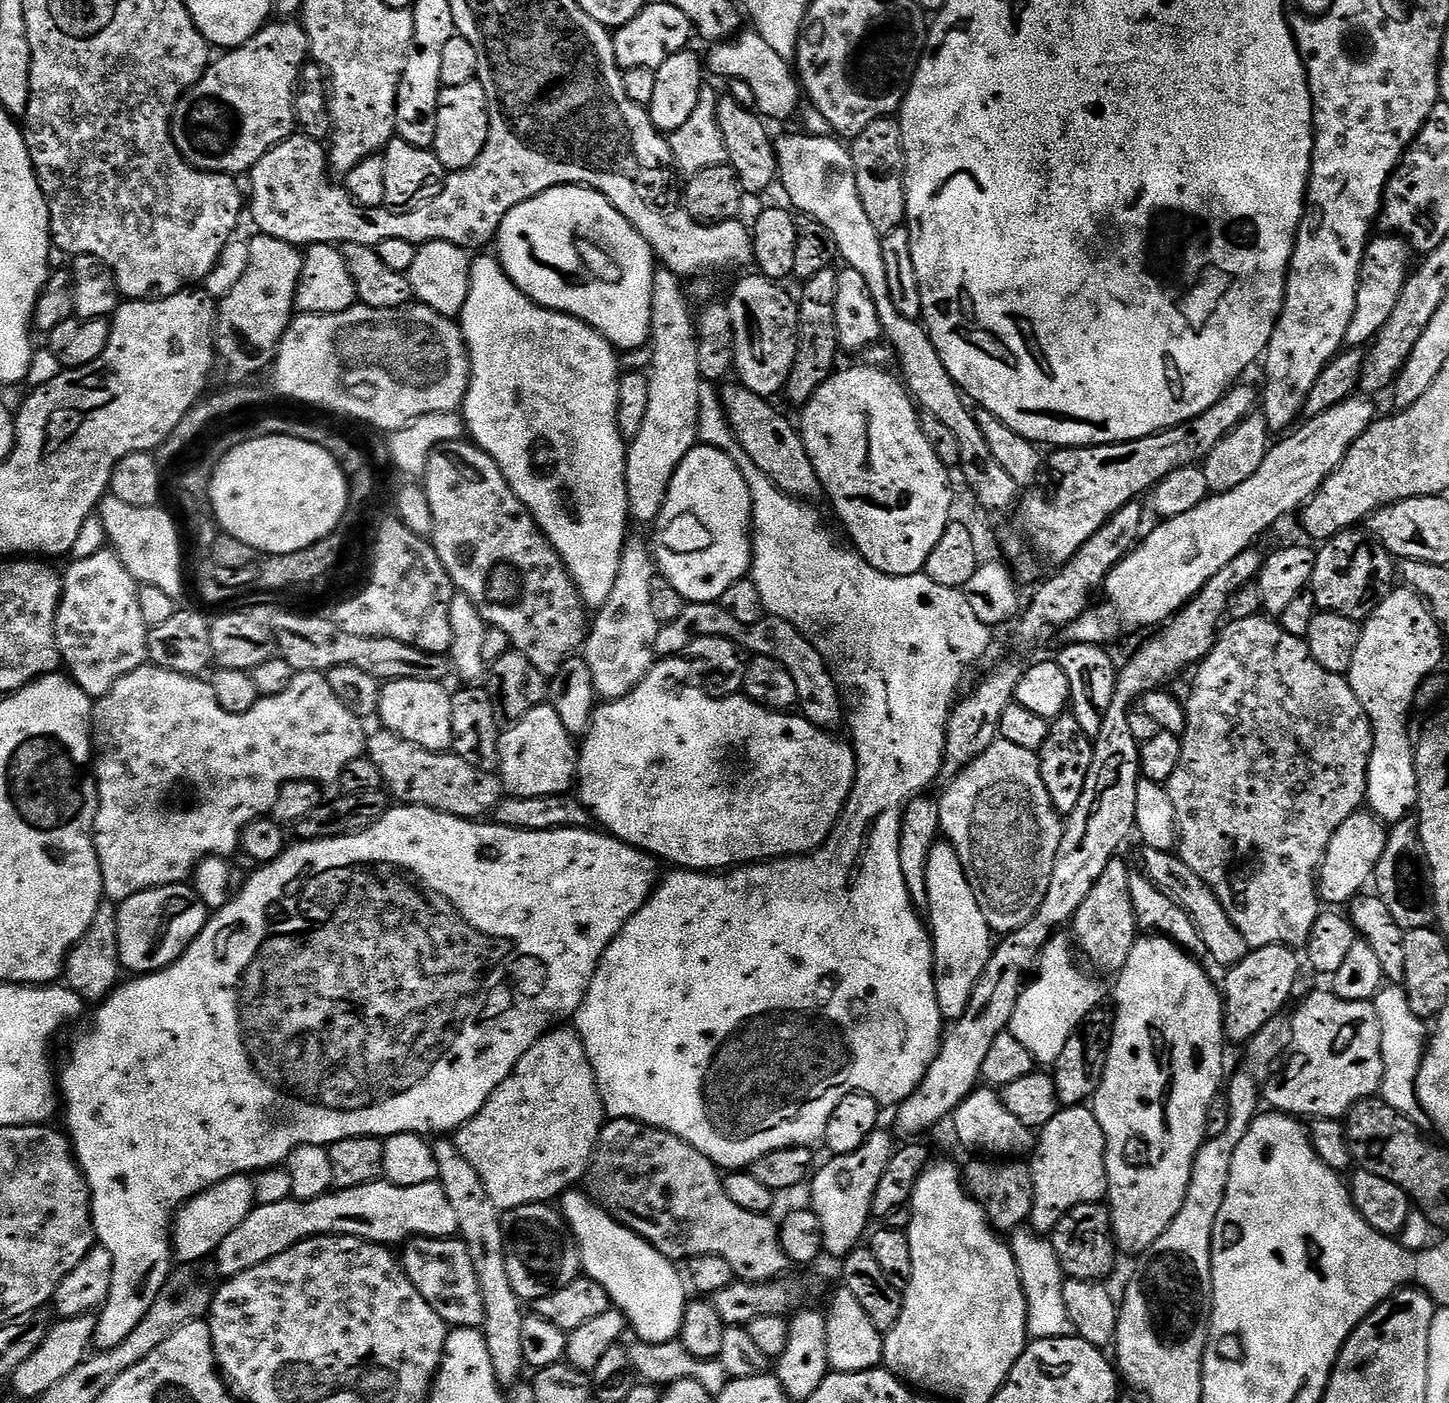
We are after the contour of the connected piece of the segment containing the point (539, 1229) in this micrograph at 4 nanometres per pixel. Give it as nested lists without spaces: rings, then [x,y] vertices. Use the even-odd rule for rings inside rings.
[[[543,1203],[507,1209],[502,1216],[502,1230],[510,1286],[514,1286],[521,1301],[546,1298],[546,1294],[570,1286],[581,1275],[580,1248],[567,1220],[555,1207]]]

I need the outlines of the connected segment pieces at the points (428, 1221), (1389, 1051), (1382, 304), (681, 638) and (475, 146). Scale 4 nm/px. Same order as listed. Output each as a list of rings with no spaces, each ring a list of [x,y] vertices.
[[[381,1178],[373,1184],[333,1190],[313,1200],[286,1199],[269,1204],[257,1203],[246,1222],[241,1222],[214,1253],[216,1272],[220,1278],[237,1276],[250,1266],[262,1266],[270,1258],[290,1250],[298,1242],[311,1236],[356,1236],[371,1244],[403,1245],[417,1237],[447,1240],[457,1235],[454,1209],[446,1199],[446,1190],[436,1181],[422,1182],[422,1186],[394,1186]]]
[[[1392,982],[1381,987],[1374,997],[1378,1022],[1382,1026],[1382,1082],[1378,1093],[1379,1099],[1385,1100],[1398,1114],[1410,1118],[1422,1130],[1429,1127],[1430,1121],[1426,1110],[1418,1102],[1416,1083],[1418,1082],[1418,1070],[1424,1061],[1426,1045],[1430,1040],[1430,1032],[1425,1021],[1410,1010],[1410,1002],[1406,998],[1403,987],[1399,983]]]
[[[1380,234],[1369,239],[1360,267],[1360,285],[1354,318],[1350,318],[1350,330],[1346,330],[1344,339],[1348,348],[1364,348],[1371,345],[1382,326],[1386,326],[1390,314],[1394,314],[1394,306],[1398,306],[1402,298],[1402,286],[1406,286],[1413,271],[1412,256],[1414,257],[1413,249],[1395,234]]]
[[[706,602],[685,603],[682,614],[669,624],[661,624],[658,630],[658,638],[656,639],[656,654],[660,658],[676,658],[681,654],[687,653],[690,642],[694,642],[698,638],[730,638],[738,646],[742,646],[745,652],[752,656],[761,656],[762,658],[774,658],[774,662],[778,662],[782,666],[786,666],[786,670],[790,670],[790,678],[794,678],[794,686],[798,686],[798,705],[799,715],[808,720],[815,728],[825,730],[836,730],[840,723],[845,723],[846,708],[840,705],[840,692],[838,681],[824,655],[819,652],[812,644],[807,636],[803,636],[797,628],[790,622],[786,622],[777,616],[765,615],[763,620],[754,622],[753,624],[743,624],[742,622],[734,622],[734,617],[726,614],[726,610],[722,610],[722,606],[718,602],[707,604]]]
[[[474,79],[464,83],[462,86],[450,86],[440,89],[438,98],[438,130],[434,130],[434,142],[431,151],[436,153],[438,162],[442,162],[445,173],[461,172],[466,170],[482,154],[486,146],[486,138],[490,134],[490,110],[488,109],[488,99],[486,90],[482,90],[482,82]]]

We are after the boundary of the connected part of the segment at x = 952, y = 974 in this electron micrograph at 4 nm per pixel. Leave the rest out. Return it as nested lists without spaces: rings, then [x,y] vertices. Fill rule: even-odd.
[[[937,842],[930,850],[926,862],[926,894],[926,920],[930,925],[932,941],[932,981],[936,1001],[941,1017],[953,1022],[965,1014],[974,986],[990,962],[994,933],[986,922],[986,914],[982,914],[978,906],[978,898],[974,898],[974,890],[970,890],[962,862],[958,862],[958,854],[950,843]]]

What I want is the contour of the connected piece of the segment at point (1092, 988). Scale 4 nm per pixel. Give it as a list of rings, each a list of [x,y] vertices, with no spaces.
[[[1053,935],[1040,953],[1038,959],[1040,977],[1021,991],[1019,1007],[1014,1010],[1010,1025],[1014,1038],[1022,1042],[1024,1049],[1040,1066],[1055,1064],[1058,1054],[1062,1054],[1070,1034],[1074,1034],[1082,1018],[1086,1018],[1086,1014],[1090,1014],[1105,1003],[1104,992],[1100,989],[1099,982],[1091,980],[1076,965],[1076,960],[1072,957],[1073,941],[1067,935],[1066,937],[1060,935]]]

